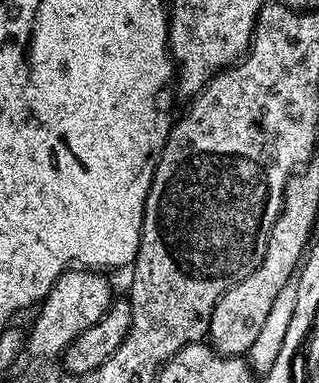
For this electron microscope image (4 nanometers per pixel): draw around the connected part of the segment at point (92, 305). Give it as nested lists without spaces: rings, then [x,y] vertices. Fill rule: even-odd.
[[[69,268],[39,303],[40,315],[26,334],[26,350],[36,358],[59,359],[78,335],[102,320],[114,301],[112,286],[103,273],[92,268]]]

